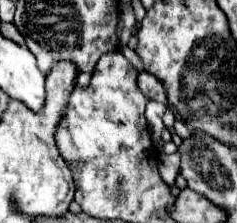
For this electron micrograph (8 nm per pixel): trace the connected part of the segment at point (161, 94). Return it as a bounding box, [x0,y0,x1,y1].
[137,72,167,102]

